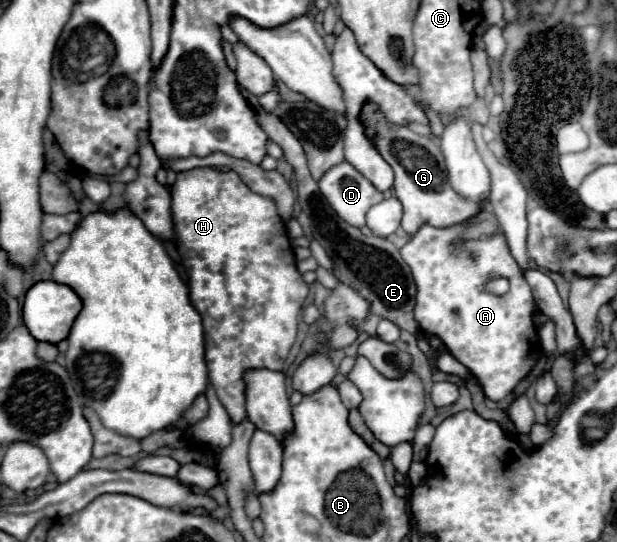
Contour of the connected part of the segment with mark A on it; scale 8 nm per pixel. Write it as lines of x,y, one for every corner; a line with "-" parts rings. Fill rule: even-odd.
483,209
483,215
487,215
487,223
475,223
475,227
471,227
471,223
467,223
467,227
447,227
443,231
431,225
421,227
417,235
413,235
411,241
401,249
401,255
405,263
411,267
417,285
415,319
419,321
421,331
439,337
447,351
471,369
473,377
479,379
489,399
503,401
537,363
541,355
541,343
533,323
535,301
531,295
531,287
527,287
527,281
523,279
519,265
511,257
505,235
499,231
495,215
487,209
-
491,277
509,279
509,291
505,295
487,293
485,281

